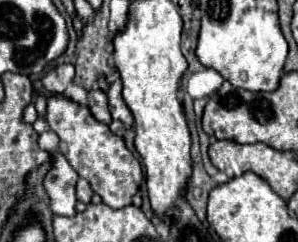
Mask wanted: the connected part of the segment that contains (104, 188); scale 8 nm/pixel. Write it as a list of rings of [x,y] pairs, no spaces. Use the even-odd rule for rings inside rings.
[[[64,94],[50,96],[46,112],[50,130],[60,136],[60,152],[68,158],[72,168],[90,182],[92,190],[102,196],[102,202],[110,208],[122,208],[132,204],[132,196],[140,188],[142,166],[126,148],[124,140],[116,136],[104,122],[98,122],[88,106],[82,106]]]

